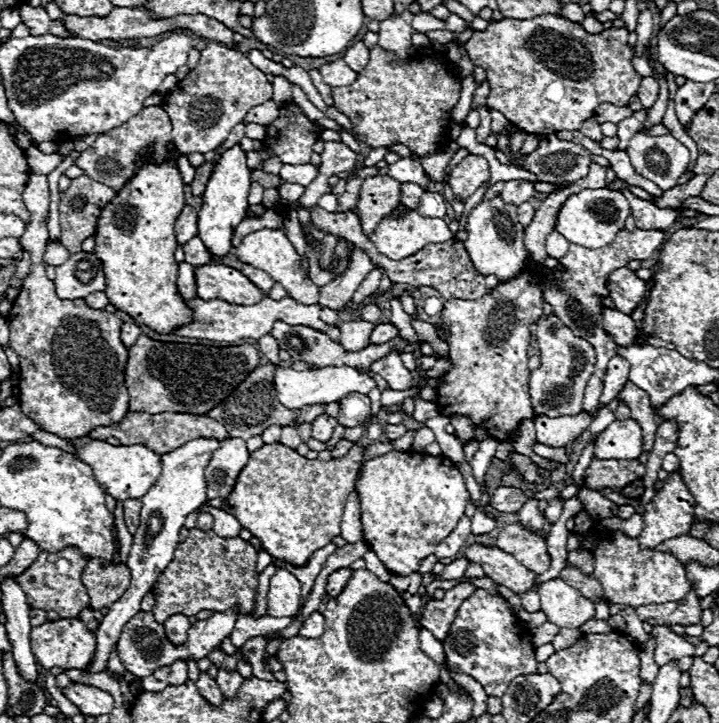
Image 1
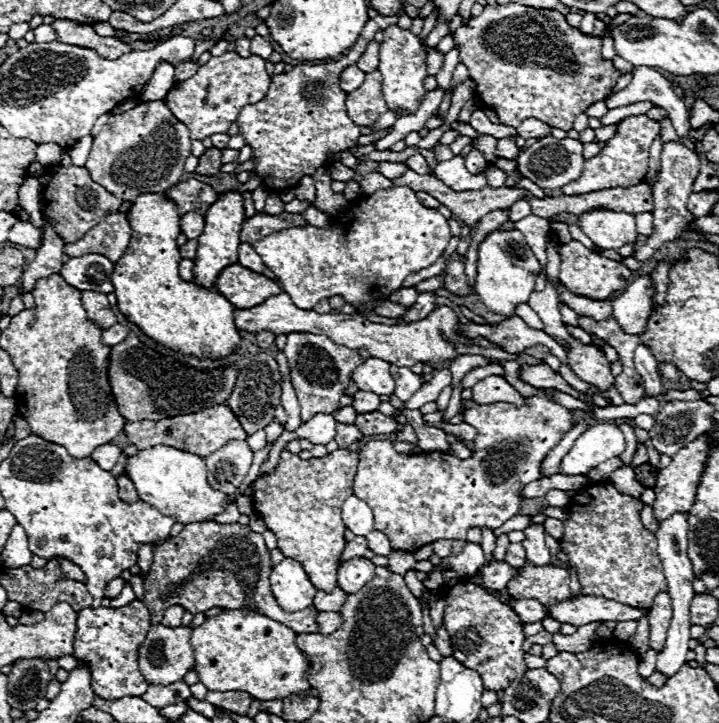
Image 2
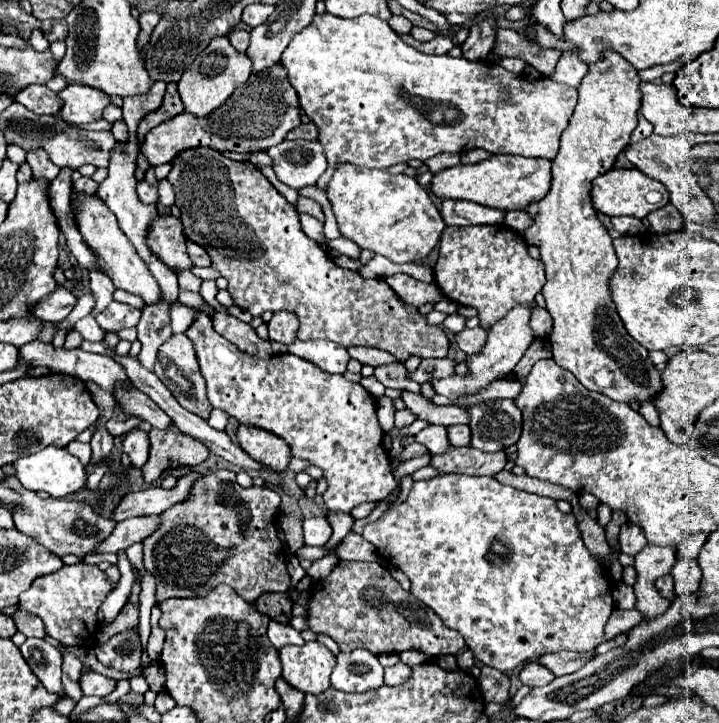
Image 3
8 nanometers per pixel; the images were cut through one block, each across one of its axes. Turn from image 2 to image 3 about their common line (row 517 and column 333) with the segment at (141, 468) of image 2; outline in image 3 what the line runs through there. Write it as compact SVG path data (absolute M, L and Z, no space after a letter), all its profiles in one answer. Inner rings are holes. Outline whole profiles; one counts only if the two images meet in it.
M338 164L326 188L326 196L332 204L332 212L336 216L338 228L344 238L354 240L360 248L382 254L388 260L398 262L398 264L424 258L438 244L440 234L446 228L428 192L416 182L416 178L410 178L406 174L390 174L386 170L372 170L372 168L356 166L356 164Z

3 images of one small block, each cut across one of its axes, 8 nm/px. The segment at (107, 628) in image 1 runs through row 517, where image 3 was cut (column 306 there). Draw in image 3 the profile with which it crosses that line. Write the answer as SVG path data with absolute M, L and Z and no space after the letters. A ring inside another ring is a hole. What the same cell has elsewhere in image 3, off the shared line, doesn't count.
M284 140L266 152L272 158L272 168L278 180L294 190L314 186L328 168L320 142Z

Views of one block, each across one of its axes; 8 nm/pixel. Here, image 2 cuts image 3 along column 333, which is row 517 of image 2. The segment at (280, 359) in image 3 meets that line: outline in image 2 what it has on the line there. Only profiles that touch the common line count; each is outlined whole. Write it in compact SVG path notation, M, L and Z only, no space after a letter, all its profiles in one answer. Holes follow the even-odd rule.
M534 396L534 398L526 398L526 404L524 408L516 408L514 404L504 404L504 402L498 402L498 404L476 404L476 402L470 402L466 414L464 414L464 422L470 424L470 426L476 426L480 430L480 438L482 440L482 446L480 448L474 448L474 454L472 458L466 458L466 460L460 460L460 458L454 458L454 456L448 456L446 452L422 452L422 454L398 454L392 446L390 440L370 440L364 444L364 448L358 452L358 458L360 458L360 464L358 464L358 472L354 476L354 496L364 500L370 508L372 508L372 514L374 514L374 528L384 532L388 538L390 538L390 546L392 550L408 550L408 552L414 552L426 544L432 544L436 540L466 540L466 532L468 528L472 526L488 526L488 528L500 528L508 518L512 518L518 510L520 510L520 490L528 484L528 482L534 482L540 478L540 464L544 460L544 456L562 440L562 436L572 428L574 424L574 416L568 408L560 406L560 404L554 404L552 400L548 400L546 396Z

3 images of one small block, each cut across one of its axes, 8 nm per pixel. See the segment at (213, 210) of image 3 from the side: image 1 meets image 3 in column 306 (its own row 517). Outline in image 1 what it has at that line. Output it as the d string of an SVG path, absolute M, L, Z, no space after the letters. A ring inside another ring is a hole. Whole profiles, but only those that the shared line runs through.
M264 444L250 454L226 502L232 504L232 514L260 538L274 560L306 566L316 550L330 544L334 536L340 536L340 516L348 494L354 492L362 456L364 448L352 446L344 458L322 462L308 460L282 444Z

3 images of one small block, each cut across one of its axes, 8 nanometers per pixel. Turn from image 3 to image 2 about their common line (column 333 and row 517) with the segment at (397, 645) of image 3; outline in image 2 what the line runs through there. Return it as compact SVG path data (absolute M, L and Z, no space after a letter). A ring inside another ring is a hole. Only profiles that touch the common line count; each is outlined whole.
M610 480L600 482L598 486L582 488L570 500L570 518L564 522L564 536L560 540L560 548L570 554L568 566L576 568L584 594L602 596L602 598L622 602L632 608L648 610L656 594L660 594L660 590L668 592L664 568L656 554L656 538L648 534L648 530L642 526L640 516L638 516L640 506L642 506L640 498L620 494Z

